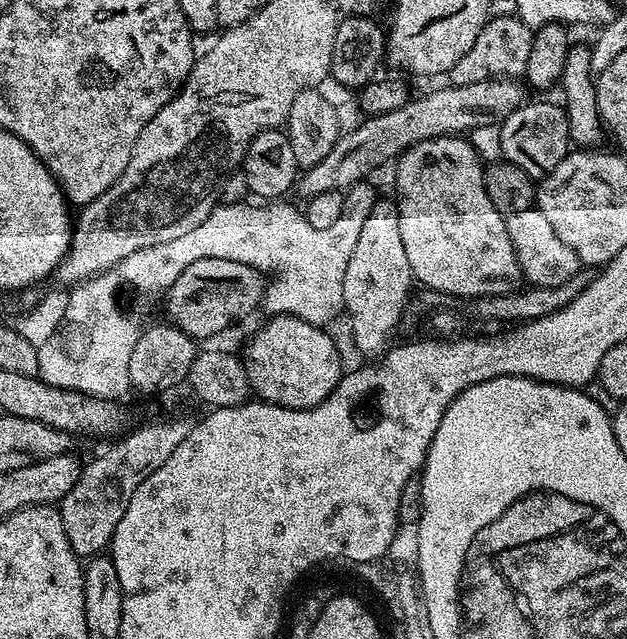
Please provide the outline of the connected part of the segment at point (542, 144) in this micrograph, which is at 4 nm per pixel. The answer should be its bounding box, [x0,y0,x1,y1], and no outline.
[499,102,569,177]

